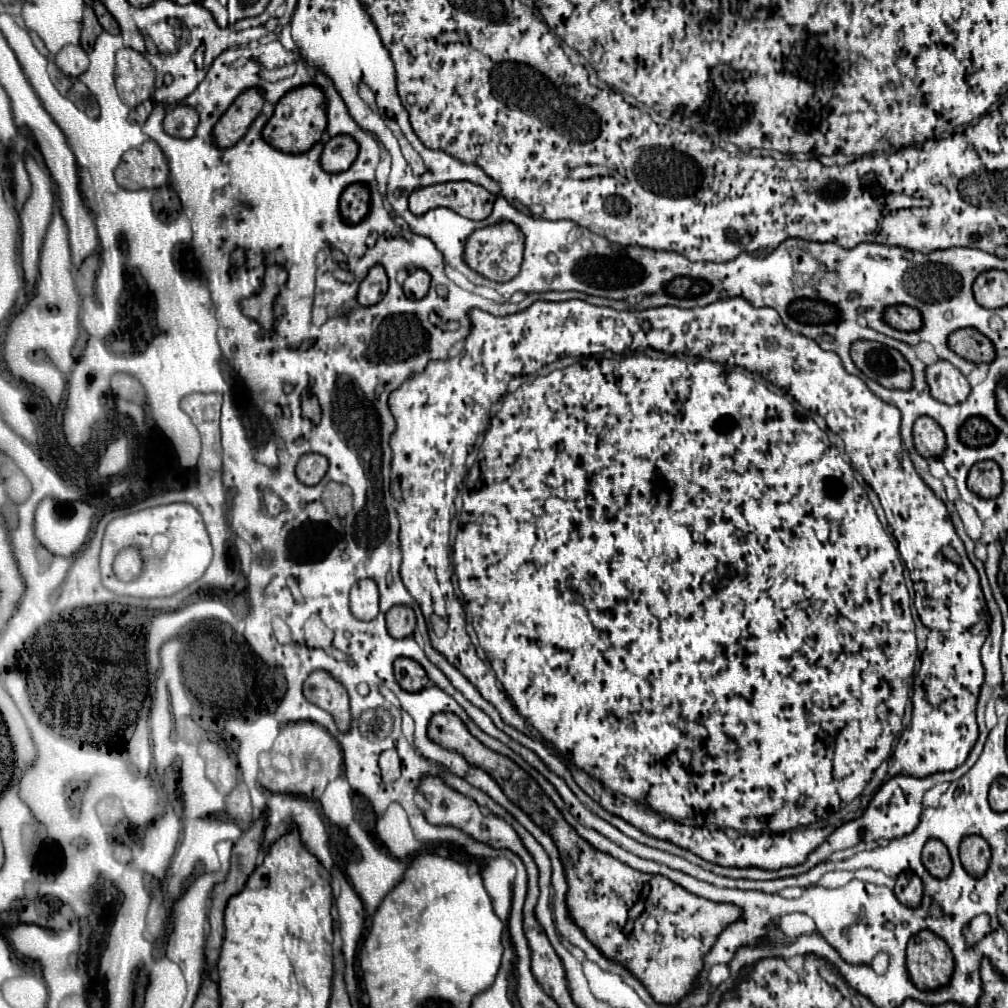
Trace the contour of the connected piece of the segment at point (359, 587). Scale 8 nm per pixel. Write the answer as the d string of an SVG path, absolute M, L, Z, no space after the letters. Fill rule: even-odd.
M372 578L358 580L350 590L350 610L358 620L372 620L378 614L378 584Z

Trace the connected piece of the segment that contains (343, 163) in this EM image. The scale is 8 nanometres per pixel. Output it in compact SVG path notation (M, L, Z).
M340 134L340 136L330 138L324 144L324 152L320 158L322 168L326 172L332 172L332 174L348 170L358 156L358 148L360 148L358 142L348 134Z

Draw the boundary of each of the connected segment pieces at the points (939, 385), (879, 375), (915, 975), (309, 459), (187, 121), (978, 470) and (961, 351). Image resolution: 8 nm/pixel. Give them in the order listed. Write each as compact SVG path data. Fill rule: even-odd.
M938 360L932 366L926 366L926 382L930 386L930 394L944 404L958 404L970 394L966 376L946 360Z
M856 340L850 348L850 356L862 374L882 384L884 388L906 390L912 386L910 364L894 348L878 342Z
M920 930L908 940L906 966L912 982L920 990L934 990L950 980L954 958L940 936L930 930Z
M304 454L296 466L298 480L308 486L318 484L324 478L326 470L328 470L328 460L322 454Z
M178 104L164 118L164 130L176 138L192 138L198 128L198 112L192 106Z
M976 462L968 472L968 488L980 498L996 498L1002 492L1002 472L996 462Z
M962 328L948 336L948 346L964 360L974 364L978 362L992 362L994 360L994 346L992 342L974 328Z

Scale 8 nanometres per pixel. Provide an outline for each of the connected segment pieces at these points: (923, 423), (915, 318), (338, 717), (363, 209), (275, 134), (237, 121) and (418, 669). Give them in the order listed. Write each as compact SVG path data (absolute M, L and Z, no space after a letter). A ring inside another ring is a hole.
M920 416L914 422L914 448L922 458L934 458L944 452L944 432L930 416Z
M896 304L896 306L888 306L884 310L884 322L890 324L892 328L896 328L896 330L912 332L912 330L920 328L922 318L920 318L918 310L904 306L904 304Z
M326 670L312 672L304 682L304 696L308 702L332 714L340 732L350 728L350 702L346 688Z
M350 184L340 198L340 212L348 224L358 224L370 210L370 190L366 184Z
M304 84L286 92L274 106L274 114L262 130L262 136L268 144L282 152L298 154L310 150L326 130L326 96L324 90L316 84Z
M258 88L244 90L214 126L214 142L222 148L236 144L260 114L264 102L264 94Z
M396 658L394 674L396 674L398 684L408 692L418 692L428 684L426 670L412 658ZM400 670L406 670L406 676L402 676Z

